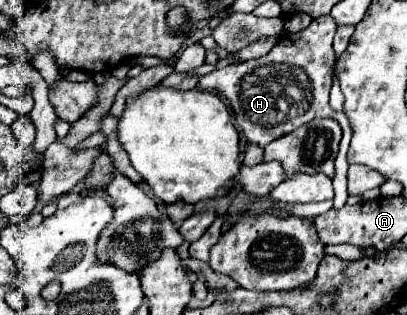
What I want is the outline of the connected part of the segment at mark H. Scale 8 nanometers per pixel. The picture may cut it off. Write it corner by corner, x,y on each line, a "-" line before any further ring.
331,16
313,18
313,22
297,32
283,34
279,44
265,56
257,60
247,60
241,64
231,64
225,68
217,68
211,74
205,74
199,80
201,90
215,90
223,94
233,112
235,120
245,134
245,138
257,146
267,146
271,140
289,134
303,126
307,120
315,118
335,118
343,128
343,152
337,154
335,160
335,200
333,208
339,210
347,202
347,148
351,140
351,126
345,112
335,112
329,106
329,90
333,86
335,74
335,52
333,52
333,36
337,24

